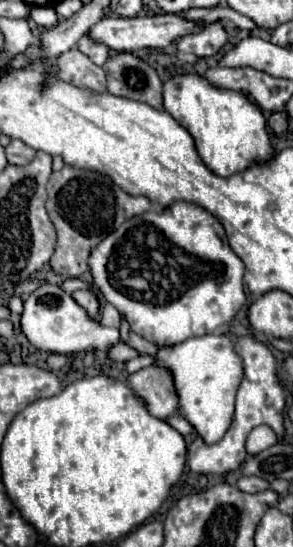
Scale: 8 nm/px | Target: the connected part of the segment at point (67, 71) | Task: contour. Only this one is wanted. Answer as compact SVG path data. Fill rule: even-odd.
M71 48L63 56L59 56L55 62L57 62L57 68L59 68L61 80L67 80L67 82L81 86L81 88L91 88L95 92L107 92L103 68L93 64L77 48Z

